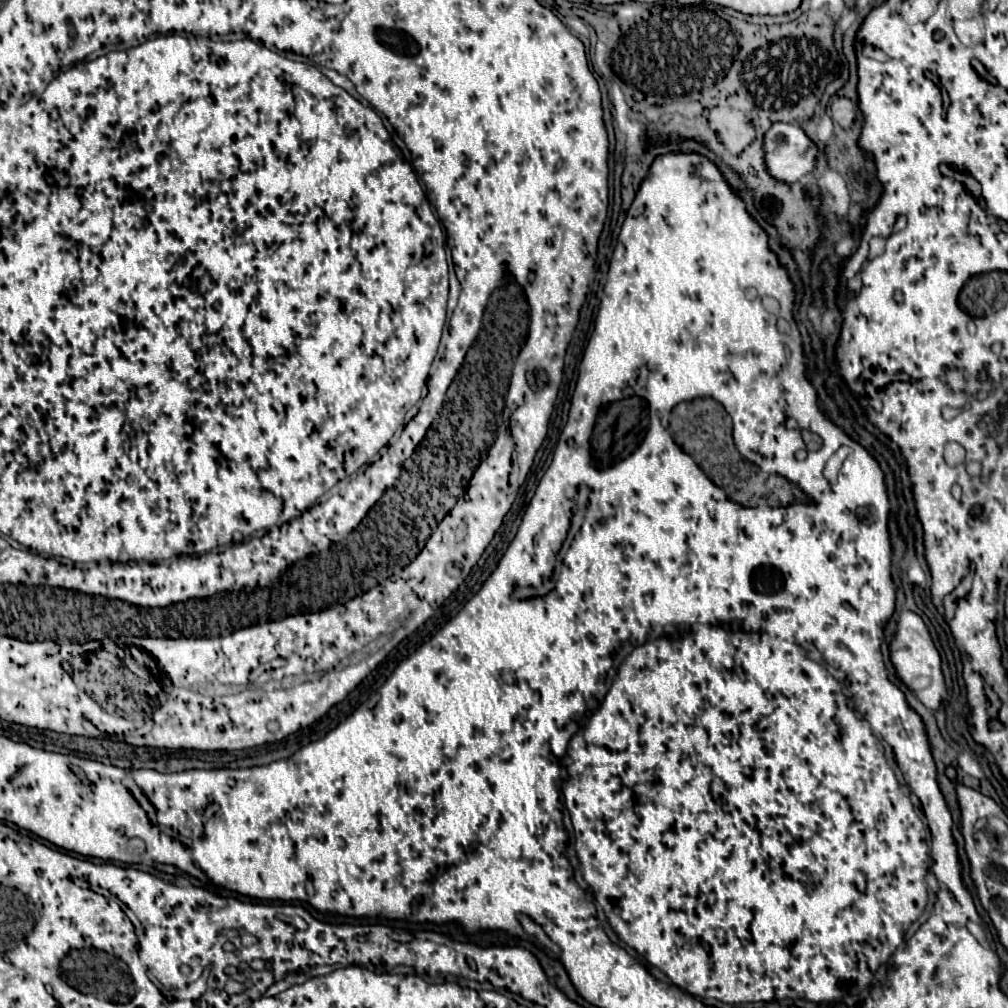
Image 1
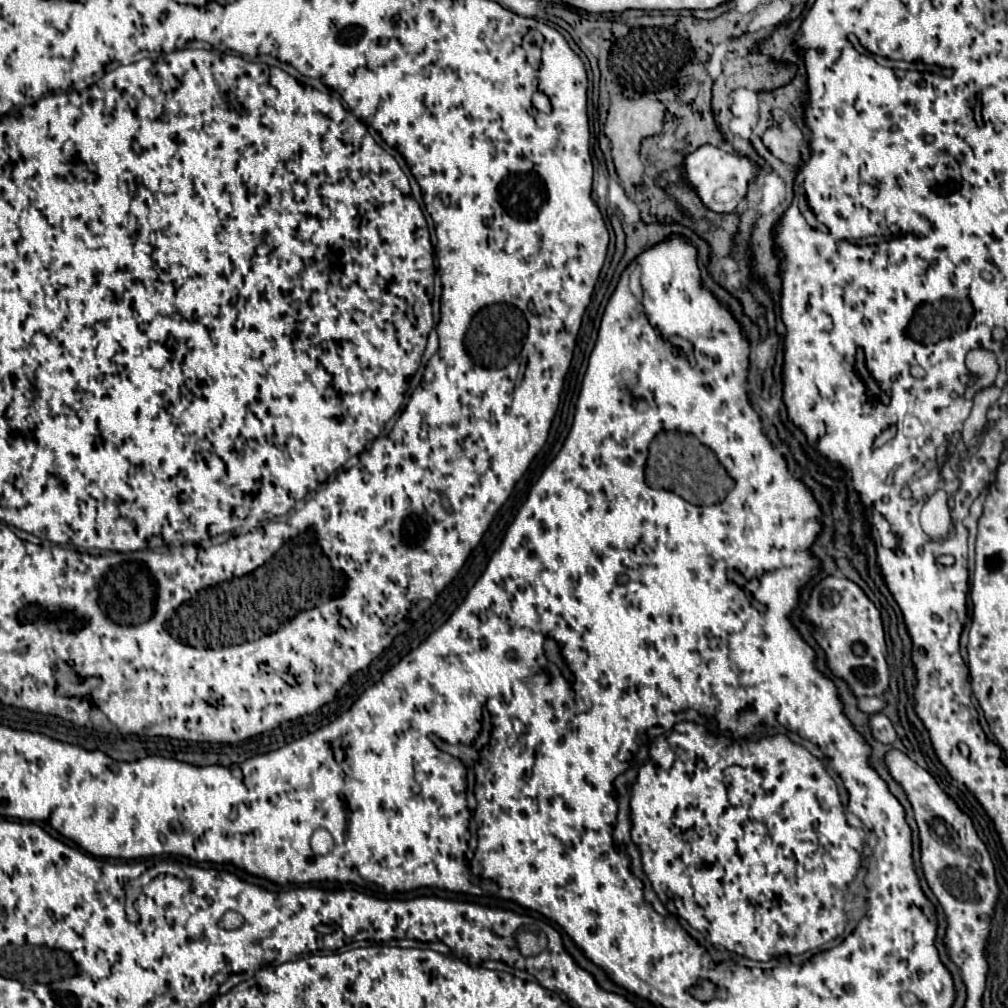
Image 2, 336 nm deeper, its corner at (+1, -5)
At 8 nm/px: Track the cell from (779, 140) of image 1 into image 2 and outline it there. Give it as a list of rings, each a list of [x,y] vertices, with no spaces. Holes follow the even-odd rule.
[[[702,146],[690,156],[686,156],[684,168],[686,168],[686,180],[692,184],[698,198],[714,212],[734,212],[746,198],[750,182],[760,174],[760,166],[752,162],[752,158],[716,146]]]

